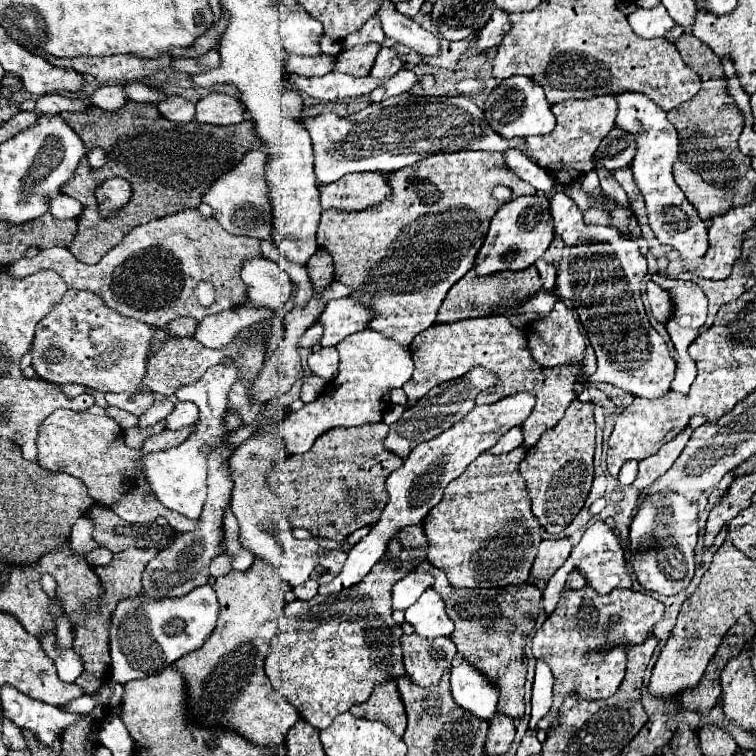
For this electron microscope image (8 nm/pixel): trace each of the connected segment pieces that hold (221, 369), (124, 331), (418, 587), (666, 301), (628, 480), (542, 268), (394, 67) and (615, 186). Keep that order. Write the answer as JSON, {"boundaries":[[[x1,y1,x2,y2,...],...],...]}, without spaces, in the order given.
{"boundaries":[[[213,365,207,373,197,381,177,391,175,397,179,400,188,399,199,407,199,421,191,427,191,435,185,443,173,449,147,453,139,459,139,467,143,469,147,483,157,495,159,503,171,511,177,511,189,519,199,519,205,499,207,499,207,461,215,447,219,447,227,435,225,415,227,415,227,395,239,377,239,367,231,365]],[[69,289,63,299,39,321,31,345,35,373,51,383,79,383,97,391,143,393,141,379,151,351,151,325,127,319,89,293]],[[409,573,401,581,393,585,391,591,391,601,393,601,393,611,397,609,407,609,409,605,419,599,419,595,433,585,433,577,429,573]],[[649,281,647,283,647,295,649,295,651,315,657,321,667,321,667,317,671,315,671,299,669,299,669,293,665,293,657,283]],[[629,460,622,466,618,480,622,485,630,485,635,480,638,471,638,462,635,460]],[[541,259,541,261,535,263,535,267,539,269,539,277,541,277,541,283,543,283,543,291,553,293,553,289,555,289,555,279,557,279,557,273,555,273,553,265,547,263,545,259]],[[387,45,381,47,377,59,375,59,375,65,371,67,369,71,369,77,383,77,383,79,389,79,393,77,399,69,403,67,403,63,399,61,399,57,395,55,395,51]],[[597,169,597,173,599,173,601,191,603,191,605,199,611,201,611,203,615,203,615,205,619,205,621,209,627,209,627,207,629,207,629,203,627,203,627,195,625,195,623,189,619,187,619,183,613,179,611,171,607,171,607,169]]]}

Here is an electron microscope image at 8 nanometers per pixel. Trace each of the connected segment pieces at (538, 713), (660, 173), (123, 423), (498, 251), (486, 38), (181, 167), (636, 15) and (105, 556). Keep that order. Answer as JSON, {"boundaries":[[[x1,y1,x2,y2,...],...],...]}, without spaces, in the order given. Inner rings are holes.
{"boundaries":[[[537,661,535,679,533,679,533,697,531,697,531,729,537,729,537,721,549,713,551,709,551,689,553,689,553,675,551,669]],[[621,93,615,95,619,111,617,111,617,121,615,125,635,137,637,149,635,157,631,161,631,171,633,179,645,197,647,205,647,217,649,225,655,233,655,237,673,249,679,251,679,255,687,261,695,261,705,255,707,251,707,227,699,219,697,209,687,201,679,185,673,181,673,163,677,161,677,131,675,127,667,121,665,113,651,103,647,95,641,93]],[[107,407,107,415,109,415,111,419,115,419,121,429,131,429,131,427,135,427,135,425,137,425,137,419,139,419,137,415,127,413,127,411,123,411,123,409,117,409,117,407]],[[527,195,517,197,513,201,507,201,491,219,487,237,475,257,473,271,479,277,499,273,499,271,521,271,533,265,543,253,549,249,553,241,553,229,551,219,547,215,547,195]],[[499,9,493,11,491,19,487,21,487,25,479,31,477,35,477,51,479,53,487,53,489,49,493,49,495,45,499,45,505,37,505,33,509,31,509,19,505,13,499,13]],[[127,101,117,111,105,111,101,107,87,107,85,111,65,111,61,117,73,125,73,131,81,137,87,151,101,147,107,153,107,163,101,169,89,165,83,157,75,177,63,187,63,193,75,197,83,205,83,213,77,219,77,237,69,247,71,253,83,263,97,263,111,247,115,247,127,231,141,223,179,213,183,209,199,207,199,197,207,191,211,181,225,173,237,159,249,149,259,149,261,141,253,133,253,121,245,119,237,125,209,125,199,121,175,123,165,119,153,103],[113,151,113,157,111,157],[109,177,123,177,131,183,131,199,115,217,103,219,99,215,97,187]],[[661,3,651,9,635,9,629,15,629,25,639,37,667,37,671,43,677,41,679,35,683,35,683,29,679,29,679,25,673,23,673,19],[669,31,671,35,667,35]],[[106,548,95,549,87,554,86,560,92,567,105,566,112,560,113,553]]]}

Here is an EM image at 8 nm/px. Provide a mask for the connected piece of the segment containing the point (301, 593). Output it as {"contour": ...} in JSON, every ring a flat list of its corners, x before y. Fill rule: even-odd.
{"contour":[[305,581,305,583,297,585,297,587,293,587,293,593,297,595,297,599,301,599,301,601,309,601,311,597,317,595,317,587,319,587,317,581]]}

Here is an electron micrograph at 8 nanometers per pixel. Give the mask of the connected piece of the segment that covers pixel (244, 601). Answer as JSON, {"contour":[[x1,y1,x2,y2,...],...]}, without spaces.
{"contour":[[255,559,251,569,247,571,231,571,223,577,217,577,213,583,217,593,221,611,217,619,217,627,211,637,203,643,201,649,187,653,171,667,179,671,185,679,185,693,187,693,187,713,193,725,203,727,221,727,231,729,233,733,245,737,249,743,259,747,275,747,281,745,289,733,289,729,299,721,299,713,295,707,271,685,269,677,263,671,263,661,267,657,269,643,277,631,277,619,283,615,285,593,291,589,279,573,275,573,273,565]]}

